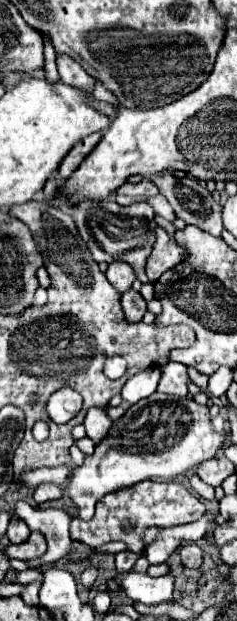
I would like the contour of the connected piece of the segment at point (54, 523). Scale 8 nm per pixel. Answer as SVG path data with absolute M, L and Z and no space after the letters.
M18 502L16 516L22 518L30 530L38 530L48 540L48 552L36 560L30 560L30 568L38 568L42 564L52 564L66 556L70 550L72 538L68 534L70 528L70 516L64 510L34 510L26 502Z

